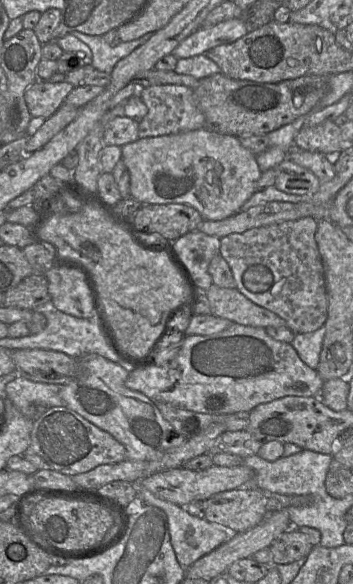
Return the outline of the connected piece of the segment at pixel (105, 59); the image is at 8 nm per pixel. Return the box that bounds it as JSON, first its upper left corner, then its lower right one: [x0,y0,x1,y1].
[71,31,153,74]

